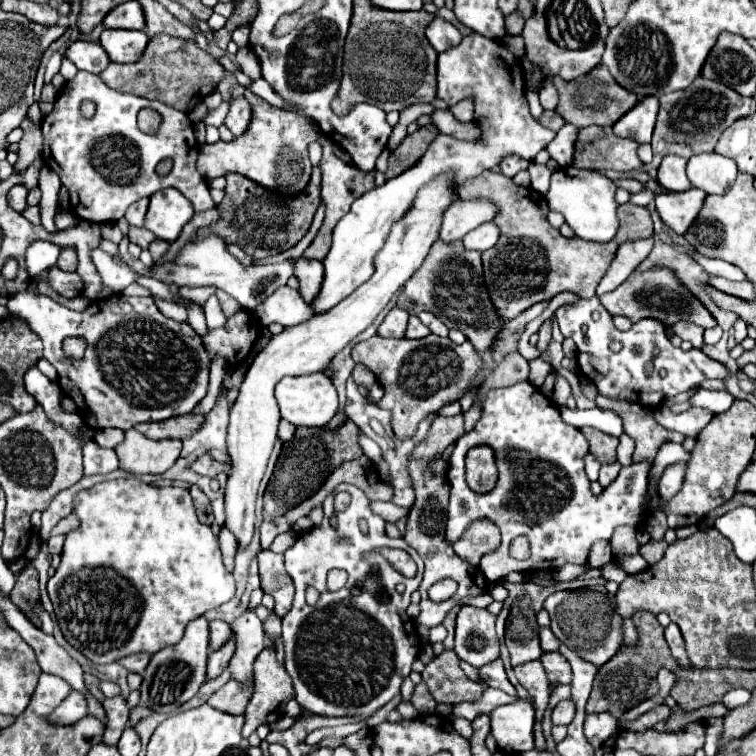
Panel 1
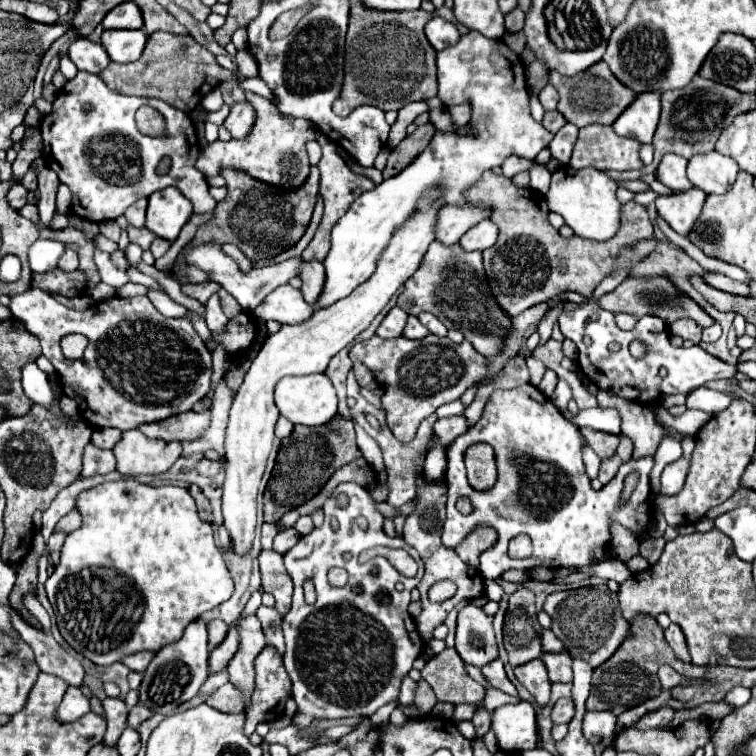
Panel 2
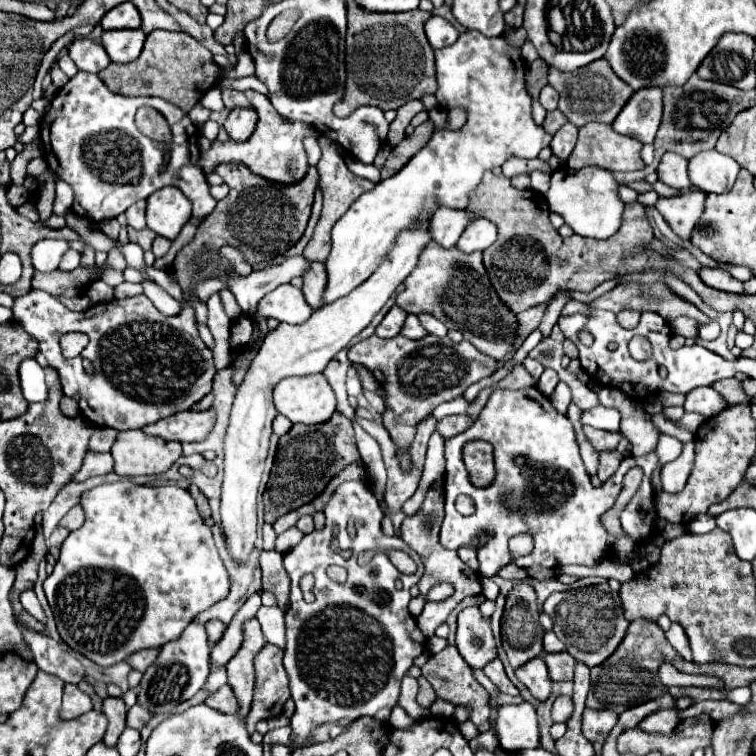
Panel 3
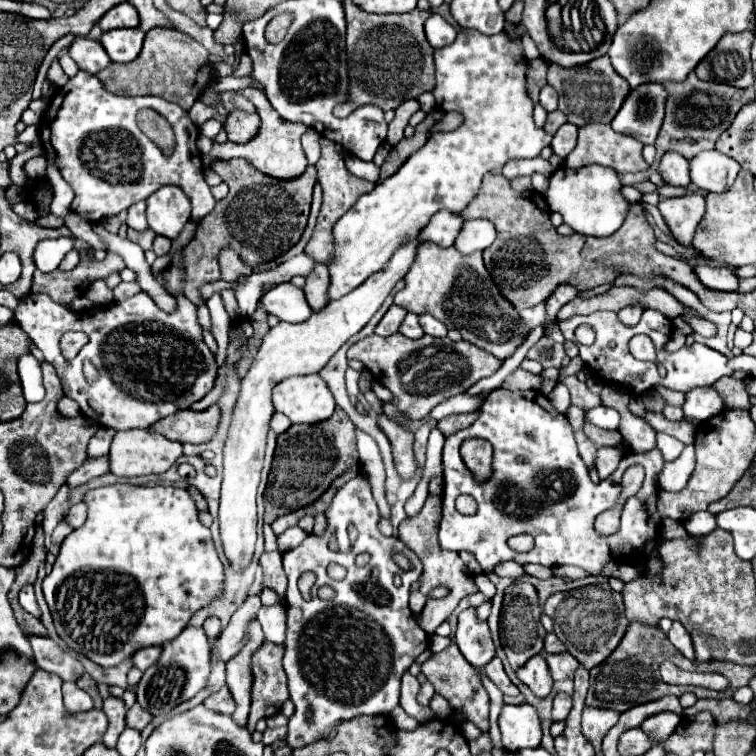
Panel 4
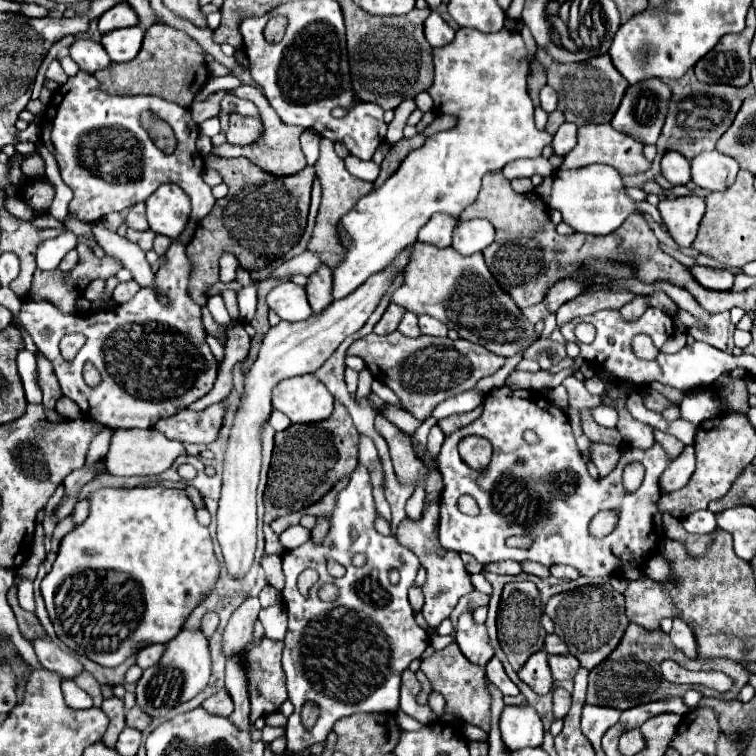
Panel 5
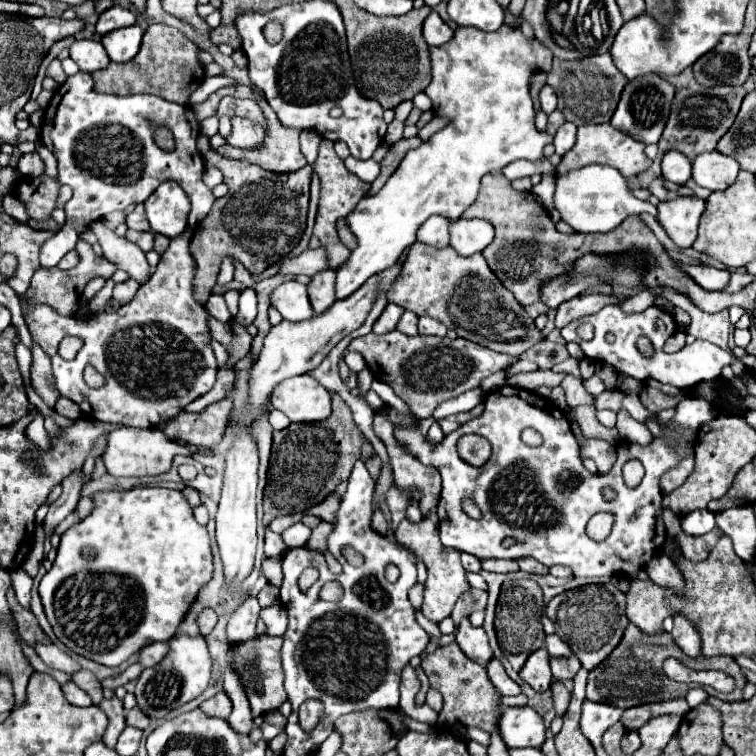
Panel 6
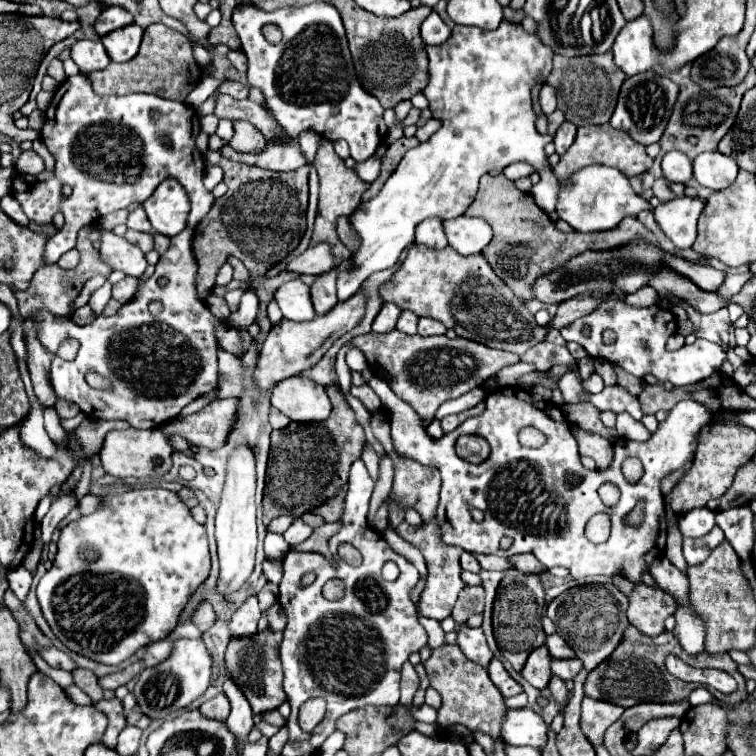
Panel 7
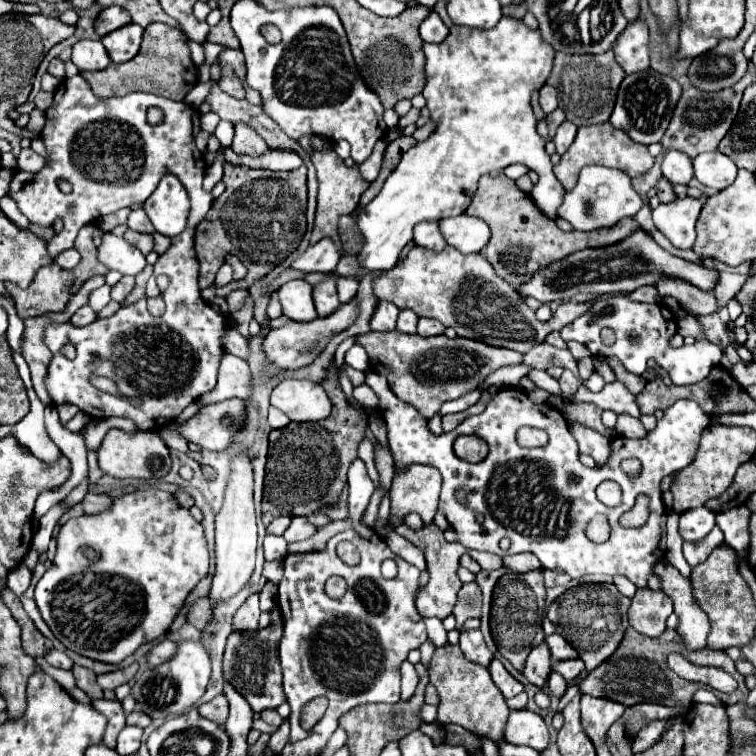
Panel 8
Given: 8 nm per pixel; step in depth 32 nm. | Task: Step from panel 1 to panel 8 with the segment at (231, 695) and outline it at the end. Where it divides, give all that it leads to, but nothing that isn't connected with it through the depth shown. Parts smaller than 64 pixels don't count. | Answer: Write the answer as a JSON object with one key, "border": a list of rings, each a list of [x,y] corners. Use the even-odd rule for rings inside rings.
{"border":[[[220,694],[214,700],[198,706],[198,712],[200,712],[200,716],[216,722],[218,726],[224,726],[226,718],[228,718],[228,700],[224,694]]]}

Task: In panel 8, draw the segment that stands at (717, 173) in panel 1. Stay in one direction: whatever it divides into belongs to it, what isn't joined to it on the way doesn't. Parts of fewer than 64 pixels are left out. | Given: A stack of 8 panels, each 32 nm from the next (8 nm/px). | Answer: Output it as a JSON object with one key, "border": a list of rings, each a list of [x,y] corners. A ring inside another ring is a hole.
{"border":[[[704,152],[694,158],[694,176],[714,190],[728,188],[736,178],[736,170],[734,162],[722,152]]]}

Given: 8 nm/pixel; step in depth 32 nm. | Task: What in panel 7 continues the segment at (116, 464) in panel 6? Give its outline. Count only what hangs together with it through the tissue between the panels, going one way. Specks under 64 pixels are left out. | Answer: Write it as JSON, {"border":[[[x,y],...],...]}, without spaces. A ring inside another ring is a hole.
{"border":[[[130,428],[130,430],[112,430],[104,438],[102,450],[98,452],[102,468],[116,478],[146,478],[146,476],[164,476],[170,466],[172,466],[172,456],[174,447],[165,438],[161,429],[154,428],[148,430],[139,430]]]}

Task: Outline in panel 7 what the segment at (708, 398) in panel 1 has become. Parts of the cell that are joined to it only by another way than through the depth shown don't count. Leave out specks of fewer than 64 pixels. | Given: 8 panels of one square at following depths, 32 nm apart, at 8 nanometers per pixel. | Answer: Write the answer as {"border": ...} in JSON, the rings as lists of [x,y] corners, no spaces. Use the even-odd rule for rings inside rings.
{"border":[[[372,376],[368,380],[368,386],[378,394],[378,398],[382,400],[382,412],[386,412],[388,422],[390,422],[390,436],[392,436],[392,444],[394,450],[400,458],[406,460],[416,460],[420,464],[426,466],[436,466],[442,474],[442,492],[440,492],[440,504],[438,504],[438,514],[436,514],[436,522],[442,530],[442,540],[446,544],[454,544],[454,546],[462,546],[466,552],[482,552],[482,554],[496,554],[496,556],[514,556],[514,554],[524,554],[524,552],[532,552],[546,568],[554,568],[554,566],[564,566],[570,570],[570,577],[574,580],[584,580],[584,584],[606,584],[611,583],[615,575],[626,576],[630,582],[634,584],[642,584],[642,576],[650,572],[650,564],[656,560],[658,552],[658,538],[666,526],[666,518],[664,518],[664,498],[660,492],[660,480],[674,472],[684,468],[696,454],[696,446],[698,446],[698,434],[700,430],[710,424],[712,414],[702,406],[696,404],[694,400],[682,400],[678,402],[672,410],[668,410],[666,420],[662,420],[658,424],[658,430],[646,440],[646,442],[636,442],[636,440],[626,440],[620,438],[616,440],[616,460],[606,468],[606,470],[588,470],[580,464],[578,458],[578,448],[576,448],[576,438],[570,432],[570,424],[568,420],[564,420],[564,414],[558,410],[556,404],[552,402],[534,402],[530,398],[530,394],[522,388],[500,388],[494,390],[488,400],[486,400],[486,410],[480,416],[468,418],[466,422],[462,422],[454,432],[444,434],[442,438],[432,438],[426,428],[424,428],[424,420],[416,414],[416,410],[402,402],[400,398],[394,396],[394,392],[388,388],[388,382],[380,376]],[[522,426],[534,426],[538,430],[542,430],[546,434],[546,444],[540,448],[524,448],[518,442],[518,430]],[[462,434],[476,434],[482,436],[492,452],[490,456],[482,462],[482,464],[470,464],[462,458],[456,456],[454,452],[454,442],[458,436]],[[636,456],[640,458],[642,466],[644,466],[644,476],[632,484],[624,478],[620,466],[626,458]],[[602,482],[614,482],[622,496],[620,502],[616,506],[604,506],[602,500],[598,498],[598,486]],[[644,498],[646,500],[646,520],[640,526],[624,526],[622,518],[624,512],[630,512],[636,502]],[[470,508],[478,508],[484,512],[484,520],[476,522],[470,514]],[[596,512],[604,512],[610,516],[612,522],[612,536],[604,542],[604,544],[594,544],[584,536],[584,526],[586,522],[596,514]],[[502,536],[512,536],[512,548],[510,550],[502,550],[500,548],[500,538]]]}

